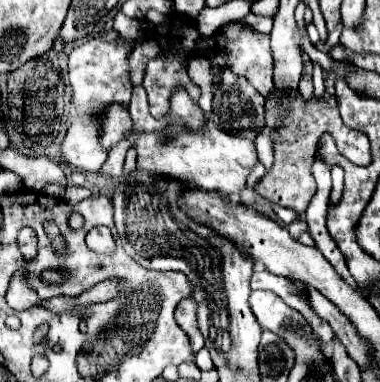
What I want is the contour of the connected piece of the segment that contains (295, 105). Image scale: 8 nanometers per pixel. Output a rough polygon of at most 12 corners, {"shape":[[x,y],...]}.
{"shape":[[335,74],[325,94],[265,96],[275,164],[255,186],[303,214],[317,192],[311,164],[319,138],[353,134],[341,122]]}

